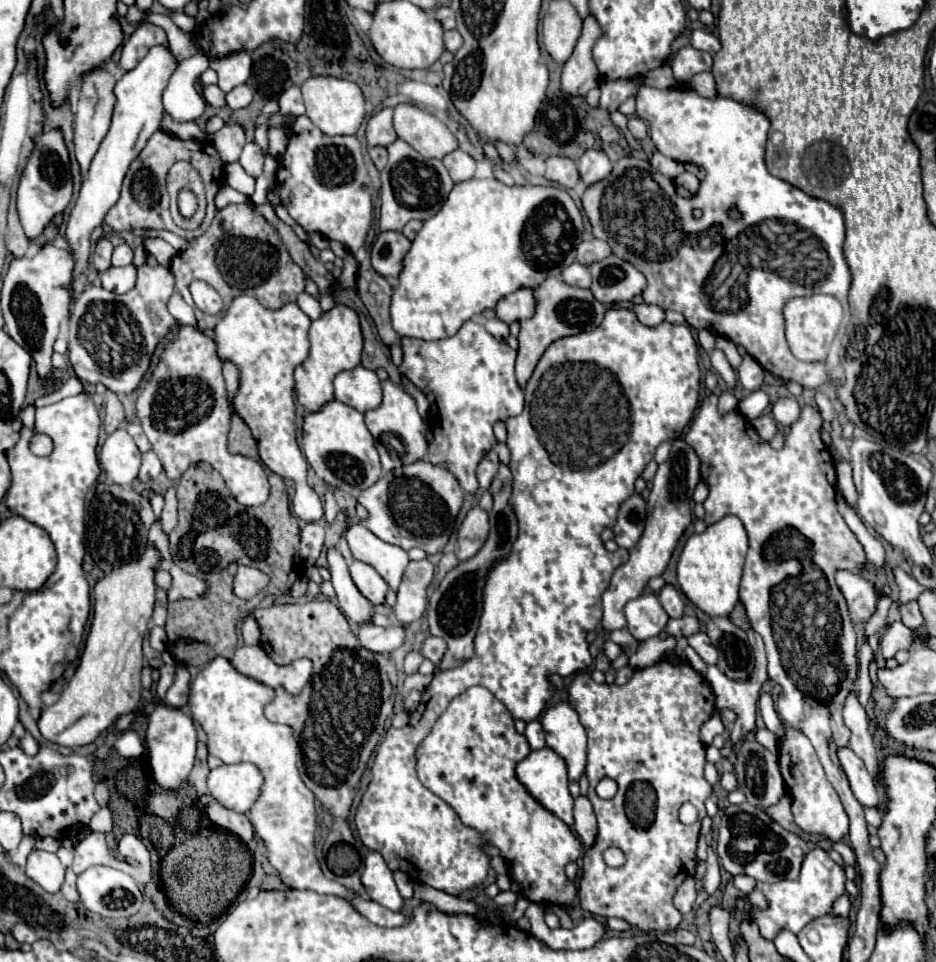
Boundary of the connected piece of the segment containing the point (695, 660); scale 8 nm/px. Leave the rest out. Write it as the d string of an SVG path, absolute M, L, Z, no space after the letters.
M687 646L685 653L687 660L691 663L691 666L693 666L695 670L699 671L701 675L705 676L707 672L707 665L703 662L696 651L692 647Z

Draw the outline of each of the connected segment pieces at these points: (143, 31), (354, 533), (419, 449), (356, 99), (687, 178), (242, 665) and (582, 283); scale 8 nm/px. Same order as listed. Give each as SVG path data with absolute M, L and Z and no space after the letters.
M143 23L131 37L129 41L123 45L123 53L121 53L121 67L125 71L131 71L133 67L137 67L137 63L145 57L145 53L153 47L153 45L167 45L167 37L165 31L153 23Z
M357 519L347 523L345 539L355 559L375 567L377 573L389 583L391 589L399 587L403 571L409 563L407 551L403 551L397 545L385 543L383 539L373 535L365 525L361 525Z
M389 379L381 381L381 385L383 385L383 401L377 409L371 409L365 413L365 423L373 435L375 447L381 457L383 471L391 471L393 469L391 457L405 457L405 465L415 463L425 457L425 453L427 453L427 441L425 441L427 425L421 419L421 415L417 413L415 399L409 393L405 393L399 385L391 383Z
M317 75L309 77L303 87L303 101L307 107L307 117L325 133L325 135L355 135L365 117L365 97L357 83L345 81L339 77Z
M681 173L681 175L677 175L675 183L681 185L681 187L685 187L687 191L691 191L693 195L699 191L699 179L693 173Z
M259 645L237 647L231 663L239 673L253 677L273 689L281 685L291 695L299 695L313 673L313 663L309 659L297 659L289 665L277 665Z
M571 263L567 265L563 271L561 271L561 279L567 283L567 285L573 285L573 287L589 287L591 285L591 273L585 265L581 263Z

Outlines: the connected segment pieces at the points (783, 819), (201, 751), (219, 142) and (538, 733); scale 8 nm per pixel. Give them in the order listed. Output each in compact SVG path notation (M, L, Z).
M781 797L781 801L779 801L777 805L773 805L773 807L767 809L767 815L769 815L773 821L777 821L783 829L787 829L787 831L791 831L791 833L795 833L795 835L799 835L799 837L803 837L803 839L809 839L809 837L805 837L805 835L801 833L801 829L797 829L797 825L793 823L791 799L789 799L789 797Z
M199 741L199 745L197 745L197 763L195 763L195 767L191 771L191 777L189 777L189 781L197 789L197 795L199 797L207 795L207 787L205 787L207 775L209 775L209 767L207 767L207 747L205 747L205 743Z
M225 125L221 131L213 133L209 139L215 145L215 149L219 151L223 163L237 161L241 155L241 149L245 145L245 133L239 125Z
M537 719L527 725L525 737L527 737L531 749L543 749L545 747L545 731L543 731L543 727L541 727L541 723Z

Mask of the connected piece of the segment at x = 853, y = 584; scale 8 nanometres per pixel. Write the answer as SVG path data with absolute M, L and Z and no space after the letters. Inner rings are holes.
M839 569L835 573L835 581L847 601L847 611L851 615L851 621L867 623L871 615L877 611L877 601L879 601L877 585L867 577L845 569Z

